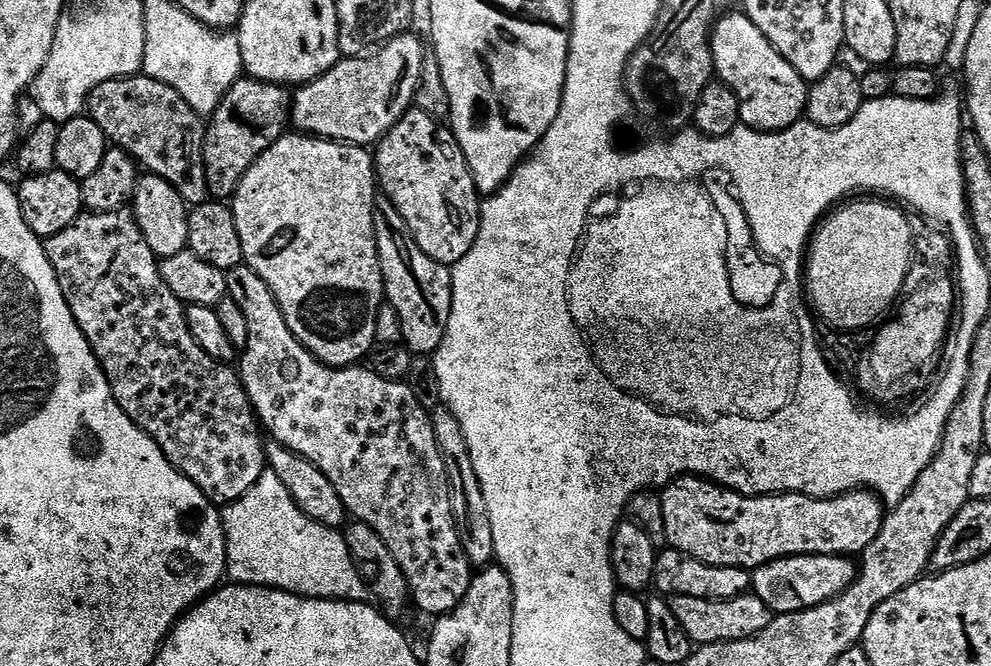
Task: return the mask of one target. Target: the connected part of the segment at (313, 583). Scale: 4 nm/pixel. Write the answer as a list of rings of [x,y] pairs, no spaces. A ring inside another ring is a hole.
[[[266,470],[242,498],[223,509],[226,558],[228,559],[227,579],[234,584],[249,584],[259,588],[277,588],[293,592],[311,600],[354,600],[363,601],[366,596],[366,580],[356,573],[357,561],[353,560],[344,541],[343,531],[327,528],[314,522],[290,498],[290,490],[282,486],[278,474]]]

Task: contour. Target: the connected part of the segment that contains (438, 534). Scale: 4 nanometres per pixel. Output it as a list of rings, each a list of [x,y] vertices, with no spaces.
[[[243,263],[231,268],[226,273],[226,286],[228,296],[234,298],[234,302],[238,302],[242,314],[246,317],[246,327],[250,329],[250,334],[246,334],[246,346],[239,353],[238,375],[244,384],[248,401],[252,403],[252,411],[255,412],[263,431],[267,435],[269,432],[272,435],[271,439],[282,445],[283,448],[288,448],[294,454],[314,462],[314,466],[318,466],[318,470],[322,470],[322,474],[326,474],[326,478],[330,478],[334,490],[338,490],[338,498],[342,498],[347,515],[355,518],[359,523],[370,526],[370,530],[374,530],[374,534],[378,534],[378,538],[382,538],[382,542],[386,542],[386,550],[390,550],[390,554],[394,554],[394,558],[402,570],[404,580],[410,589],[410,600],[413,605],[417,604],[429,618],[444,616],[447,612],[452,612],[454,606],[458,606],[458,602],[462,602],[472,581],[474,568],[469,564],[466,554],[462,550],[462,542],[458,538],[458,530],[450,510],[446,466],[442,462],[442,454],[438,450],[438,442],[434,438],[434,426],[429,409],[422,407],[418,398],[414,398],[414,390],[410,390],[407,382],[378,378],[378,374],[374,374],[366,366],[332,368],[329,364],[324,364],[316,359],[312,353],[307,352],[298,342],[298,338],[294,338],[290,326],[286,326],[286,318],[282,318],[282,310],[270,290],[270,286],[266,282],[262,282],[262,278],[258,278],[258,274],[248,264]]]

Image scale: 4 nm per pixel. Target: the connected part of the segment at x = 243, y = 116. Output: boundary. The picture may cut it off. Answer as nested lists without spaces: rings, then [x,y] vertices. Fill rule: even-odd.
[[[241,78],[230,86],[206,124],[204,133],[204,170],[209,197],[224,202],[236,195],[236,188],[242,182],[246,170],[265,152],[274,141],[286,132],[286,121],[290,116],[290,92],[285,85],[268,84],[264,80]]]

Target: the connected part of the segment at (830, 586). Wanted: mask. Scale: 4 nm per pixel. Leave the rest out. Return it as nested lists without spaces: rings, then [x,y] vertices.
[[[783,556],[751,573],[750,592],[762,598],[773,614],[801,612],[840,595],[857,571],[857,565],[846,556]]]

